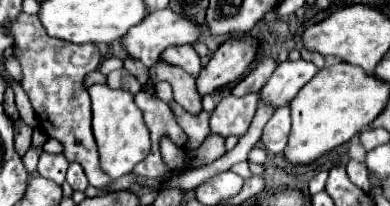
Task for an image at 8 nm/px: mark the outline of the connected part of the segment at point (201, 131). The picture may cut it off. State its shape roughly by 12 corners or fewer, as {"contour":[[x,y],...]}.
{"contour":[[170,101],[176,123],[188,133],[188,149],[196,149],[208,133],[208,113],[188,113]]}

